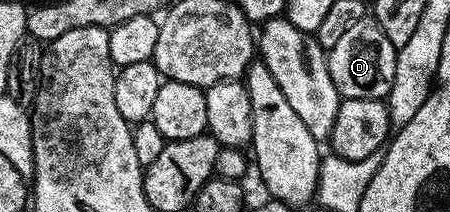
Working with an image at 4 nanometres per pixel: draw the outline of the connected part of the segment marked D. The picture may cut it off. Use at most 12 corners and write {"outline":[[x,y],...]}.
{"outline":[[353,24],[328,53],[343,98],[386,99],[397,47]]}

